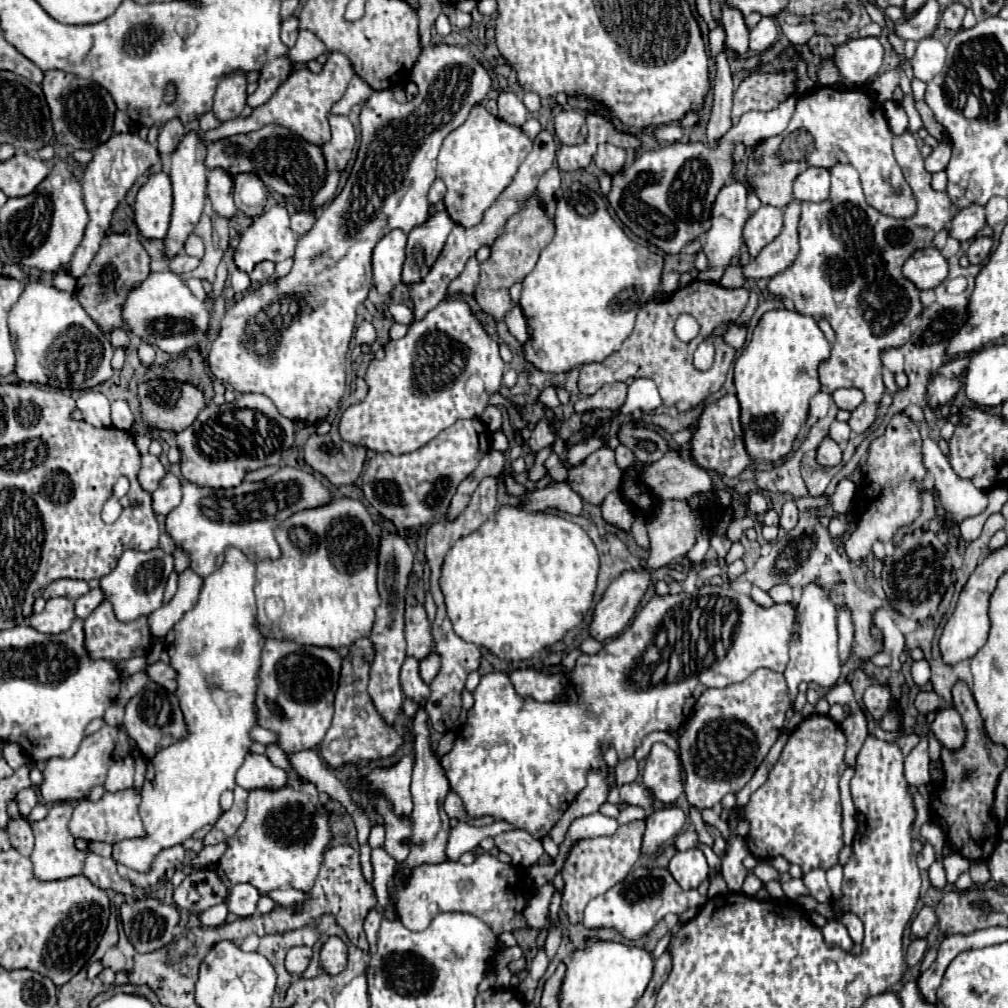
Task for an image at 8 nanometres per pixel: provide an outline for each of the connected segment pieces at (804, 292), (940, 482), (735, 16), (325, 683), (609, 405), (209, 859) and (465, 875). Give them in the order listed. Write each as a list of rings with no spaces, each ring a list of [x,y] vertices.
[[[905,131],[903,135],[897,135],[893,139],[893,151],[895,151],[897,163],[905,167],[905,179],[913,189],[915,201],[919,203],[917,213],[907,219],[893,219],[889,215],[875,211],[865,201],[857,171],[851,165],[837,163],[831,167],[831,199],[823,203],[803,203],[801,221],[799,221],[801,249],[795,265],[771,277],[767,285],[771,295],[781,299],[791,299],[799,313],[811,315],[811,317],[823,317],[831,323],[835,331],[835,341],[831,345],[829,359],[819,363],[817,373],[819,373],[823,393],[833,393],[839,387],[855,387],[865,393],[865,401],[851,413],[851,419],[849,419],[849,427],[855,433],[865,433],[879,417],[879,403],[885,393],[885,385],[881,379],[881,369],[883,369],[881,353],[891,347],[903,347],[911,337],[911,321],[919,317],[923,311],[923,303],[919,299],[921,291],[907,277],[903,277],[901,267],[915,249],[931,245],[935,233],[947,227],[953,217],[951,201],[947,193],[935,193],[929,185],[931,173],[927,173],[923,167],[923,159],[919,155],[915,137],[909,131]]]
[[[933,439],[923,441],[923,463],[933,477],[935,489],[939,491],[941,505],[945,509],[943,517],[949,523],[957,523],[965,517],[979,515],[987,507],[987,493],[979,491],[971,481],[957,477]]]
[[[723,3],[723,19],[721,19],[721,27],[725,29],[725,49],[737,55],[745,55],[747,53],[747,45],[749,45],[749,29],[745,27],[743,15],[737,9],[731,9]]]
[[[267,639],[259,669],[257,717],[259,725],[279,733],[279,747],[299,753],[317,747],[333,719],[333,697],[339,681],[341,657],[329,647],[303,647],[289,639]]]
[[[609,383],[603,385],[595,395],[587,397],[587,403],[580,403],[578,400],[574,404],[577,413],[583,413],[592,409],[611,409],[613,413],[619,413],[621,405],[625,403],[627,395],[627,385],[625,383]]]
[[[219,843],[219,845],[213,845],[213,847],[203,847],[193,859],[191,859],[191,867],[193,869],[205,869],[209,867],[211,863],[217,863],[221,859],[221,855],[225,853],[225,843]]]
[[[491,853],[477,855],[475,863],[463,865],[459,861],[441,861],[441,863],[423,863],[411,869],[405,881],[389,885],[389,895],[395,901],[401,923],[411,931],[425,929],[435,915],[443,911],[465,911],[495,929],[495,935],[503,931],[513,931],[525,927],[521,915],[527,905],[527,897],[517,899],[521,885],[517,881],[517,869],[513,865],[501,863]]]

